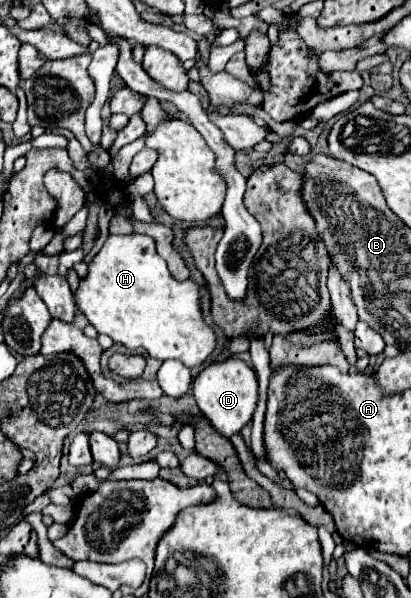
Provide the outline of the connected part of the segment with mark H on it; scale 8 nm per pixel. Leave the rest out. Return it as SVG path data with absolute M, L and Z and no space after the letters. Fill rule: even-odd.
M110 235L88 265L88 277L80 281L74 297L78 311L86 315L98 333L106 333L128 349L144 349L154 359L178 359L186 367L194 369L202 365L216 349L216 333L202 317L198 283L192 277L186 281L174 279L166 267L166 261L156 253L154 239L148 235Z

